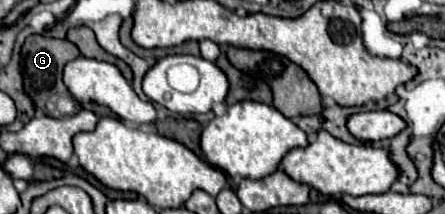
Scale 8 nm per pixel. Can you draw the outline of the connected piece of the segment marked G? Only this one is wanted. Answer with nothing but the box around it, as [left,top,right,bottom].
[21,35,81,117]

